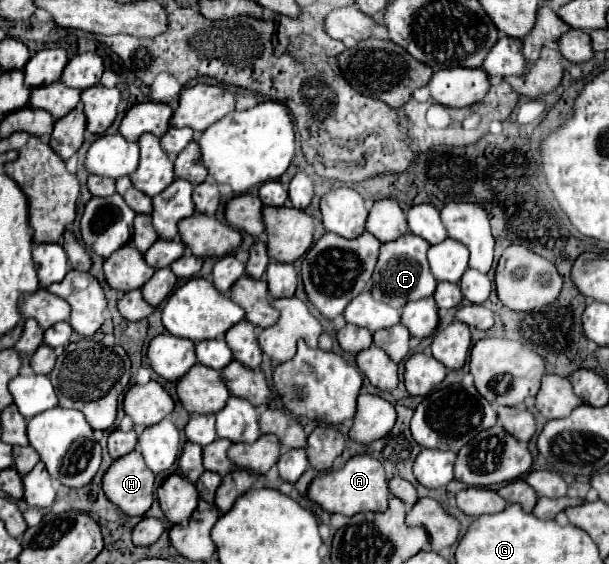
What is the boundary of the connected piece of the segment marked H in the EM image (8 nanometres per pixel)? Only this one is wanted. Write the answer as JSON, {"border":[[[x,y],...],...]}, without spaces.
{"border":[[[138,450],[114,460],[102,476],[106,498],[128,516],[144,516],[154,498],[154,474]]]}

